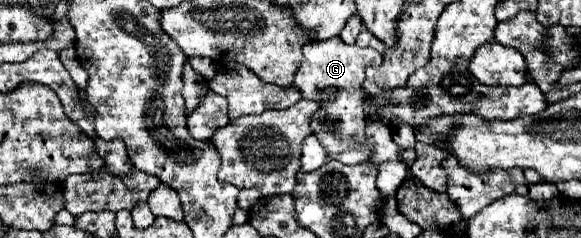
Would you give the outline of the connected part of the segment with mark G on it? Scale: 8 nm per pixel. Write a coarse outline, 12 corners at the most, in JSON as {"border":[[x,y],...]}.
{"border":[[339,36],[309,42],[293,86],[317,100],[327,154],[373,148],[377,190],[409,172],[391,130],[363,112],[365,70],[383,56]]}

